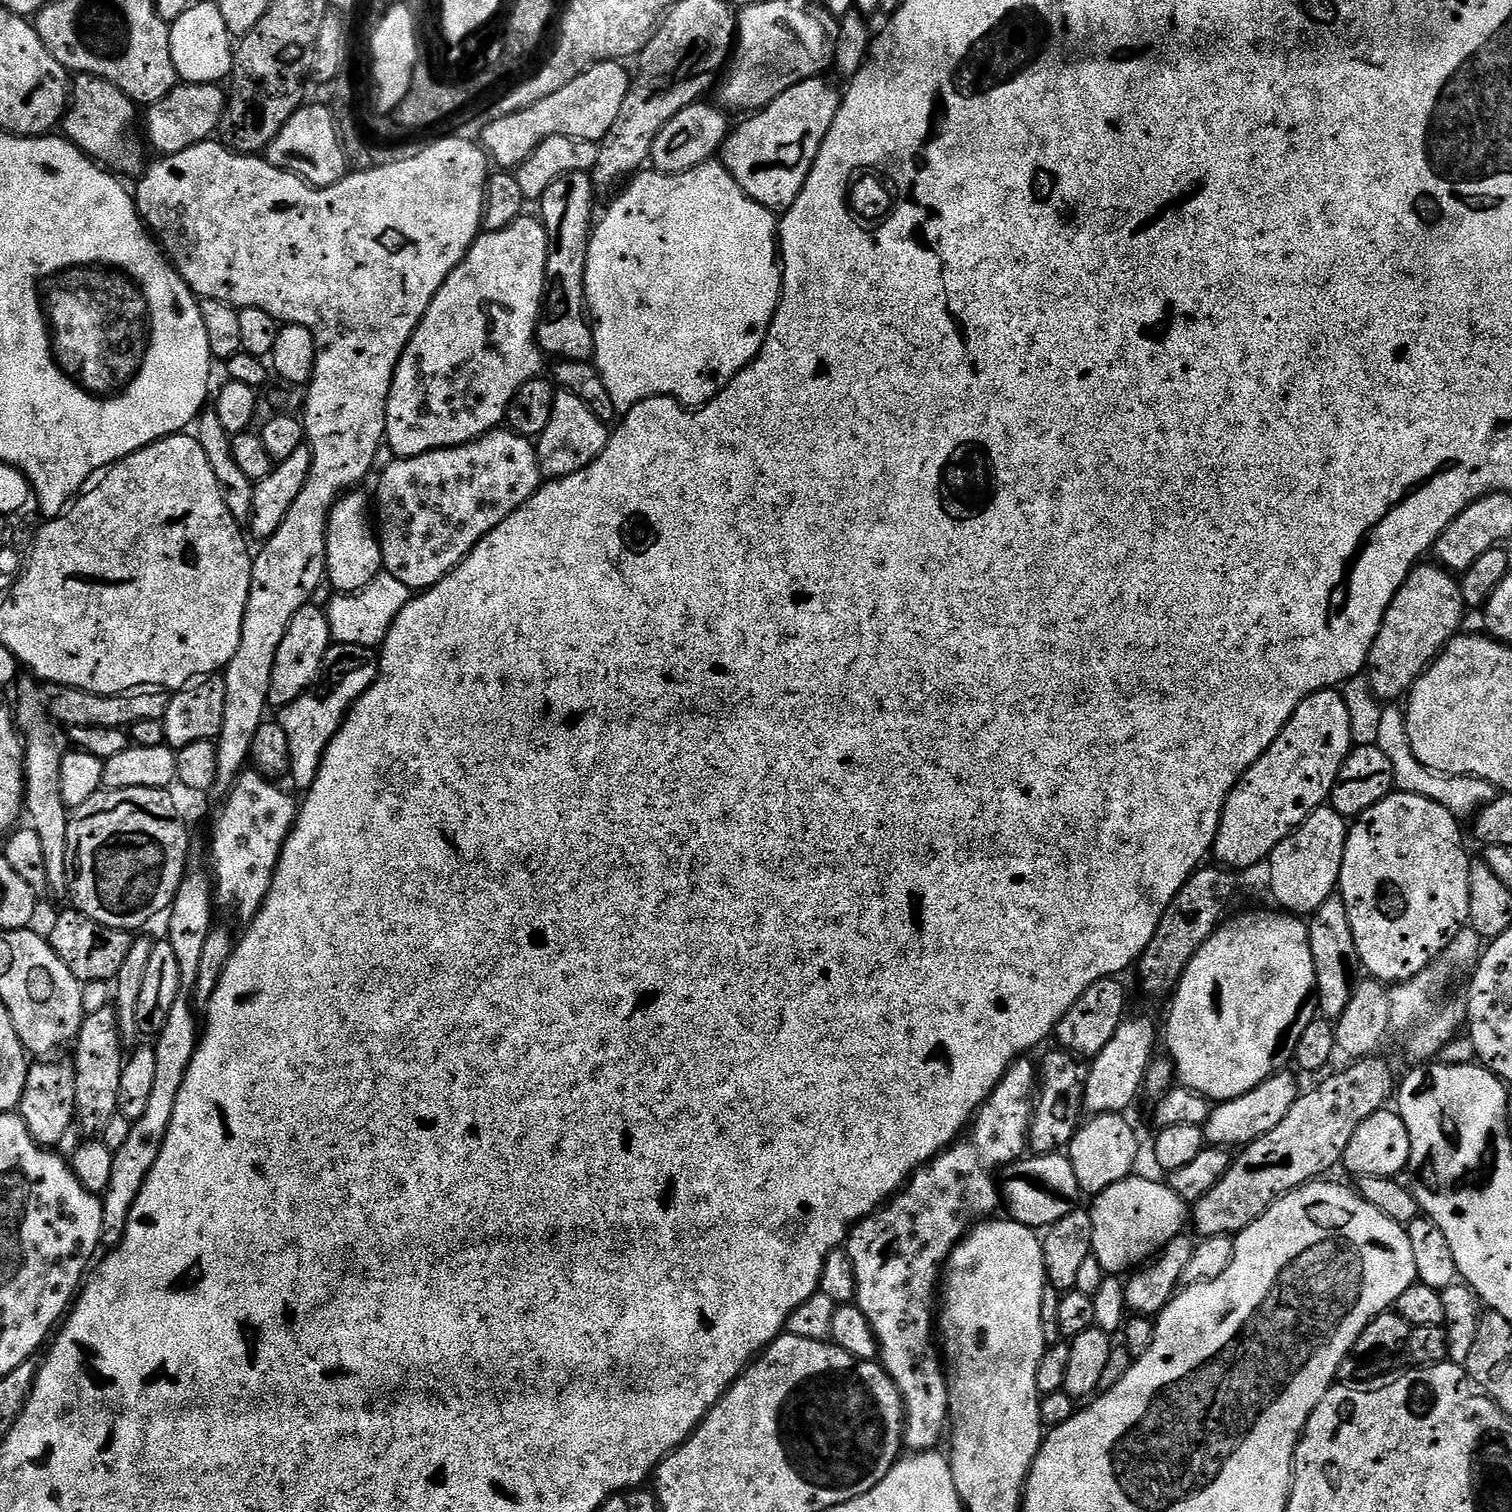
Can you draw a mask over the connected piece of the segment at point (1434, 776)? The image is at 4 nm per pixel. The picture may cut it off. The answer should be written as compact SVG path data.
M1384 706L1380 712L1380 721L1376 724L1374 742L1390 758L1390 766L1394 766L1395 791L1406 794L1418 794L1422 798L1430 798L1430 802L1438 802L1450 814L1461 822L1471 821L1476 813L1486 804L1492 804L1498 795L1498 789L1485 780L1474 780L1470 776L1448 776L1444 772L1435 772L1433 768L1422 766L1414 754L1408 741L1408 731L1404 725L1405 713L1396 706Z

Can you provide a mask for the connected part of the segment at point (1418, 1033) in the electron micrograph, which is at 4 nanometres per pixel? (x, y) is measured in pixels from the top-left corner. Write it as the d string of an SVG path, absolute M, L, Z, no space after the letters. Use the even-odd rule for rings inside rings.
M1461 930L1452 937L1440 959L1414 980L1397 984L1392 993L1392 1028L1408 1032L1408 1052L1416 1062L1428 1062L1439 1057L1440 1051L1455 1040L1466 1020L1466 1012L1447 996L1448 987L1455 976L1475 969L1482 955L1480 935L1471 930ZM1460 1028L1460 1031L1458 1031ZM1432 1056L1432 1057L1431 1057Z

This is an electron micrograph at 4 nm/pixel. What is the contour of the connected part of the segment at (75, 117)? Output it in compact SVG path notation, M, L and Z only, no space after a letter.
M80 74L70 84L70 103L62 121L62 132L85 156L107 166L113 173L139 173L145 167L145 145L140 145L132 133L135 110L133 101L125 92L118 90L118 86L97 76Z

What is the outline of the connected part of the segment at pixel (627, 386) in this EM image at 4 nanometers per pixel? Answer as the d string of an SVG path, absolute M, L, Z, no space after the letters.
M709 162L700 164L694 170L686 170L680 172L676 176L670 176L666 172L658 172L655 170L644 170L639 174L631 177L627 181L624 193L613 202L608 208L608 213L604 217L595 221L592 237L588 243L588 261L586 262L586 270L584 271L584 298L586 301L587 311L590 313L590 323L592 325L592 337L594 338L594 363L600 372L602 382L606 382L606 390L610 393L610 398L614 402L617 413L623 414L630 411L634 406L638 406L638 402L649 400L655 396L671 396L672 399L680 401L681 405L687 406L689 409L695 410L703 405L710 403L714 397L726 387L731 380L736 377L739 372L748 367L753 360L759 356L762 350L762 342L766 338L766 334L770 330L770 322L776 313L776 307L780 304L780 290L782 287L782 265L778 255L778 216L777 213L770 211L766 206L762 206L758 202L754 202L754 198L750 198L742 190L742 186L738 186L738 182L734 182L731 174L724 169L723 164L719 162Z

